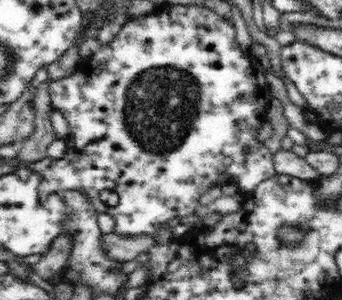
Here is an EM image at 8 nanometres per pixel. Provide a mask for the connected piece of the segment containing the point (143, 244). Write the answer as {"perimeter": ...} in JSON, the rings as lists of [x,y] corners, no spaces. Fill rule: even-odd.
{"perimeter":[[[115,232],[102,234],[103,247],[109,253],[109,257],[119,262],[133,260],[141,254],[148,252],[151,246],[156,244],[152,235],[123,236]]]}

